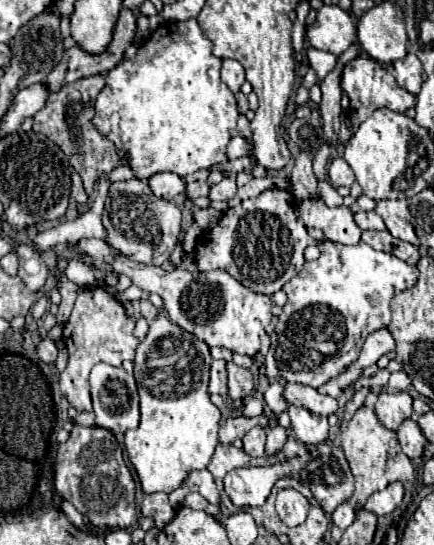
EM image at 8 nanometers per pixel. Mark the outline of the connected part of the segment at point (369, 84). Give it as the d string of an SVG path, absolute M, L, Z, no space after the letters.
M366 53L348 61L342 69L342 77L340 77L340 87L342 91L348 95L350 99L350 123L352 123L352 133L358 129L358 125L362 121L366 121L376 109L380 107L386 107L386 109L392 109L392 111L400 111L404 113L406 109L414 107L416 105L416 97L412 93L408 93L406 89L398 87L394 75L382 67L382 63L378 63L376 59L368 57Z

